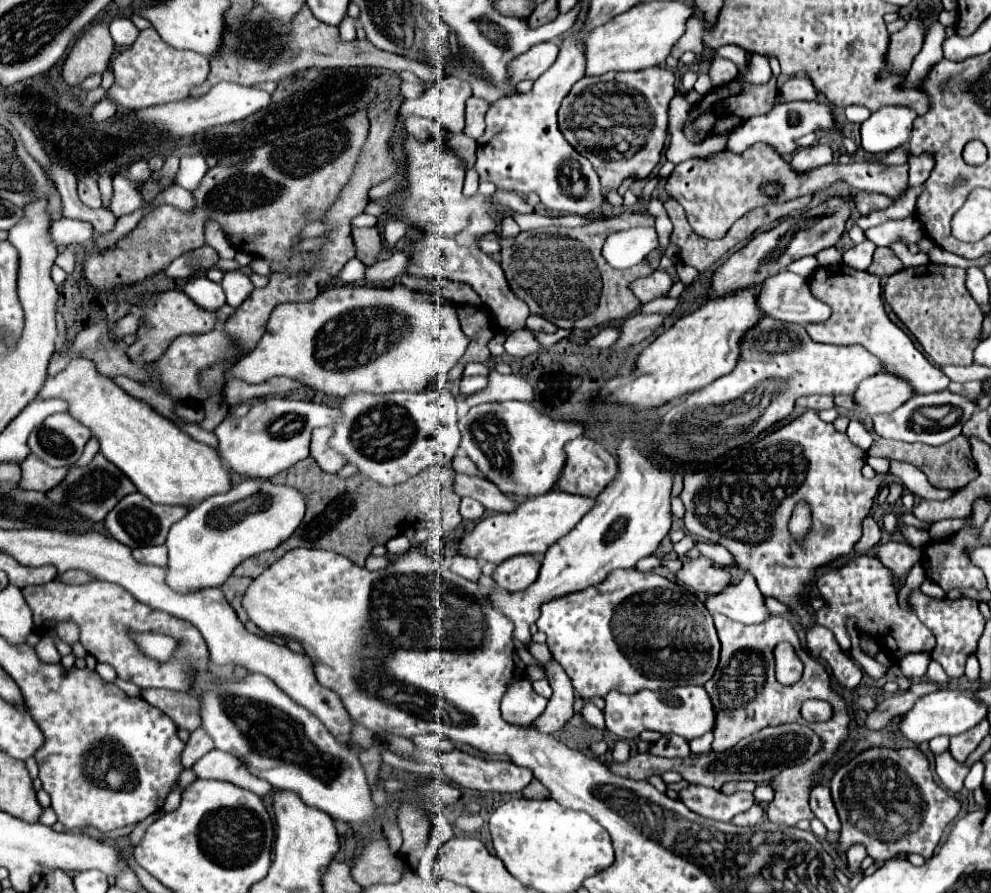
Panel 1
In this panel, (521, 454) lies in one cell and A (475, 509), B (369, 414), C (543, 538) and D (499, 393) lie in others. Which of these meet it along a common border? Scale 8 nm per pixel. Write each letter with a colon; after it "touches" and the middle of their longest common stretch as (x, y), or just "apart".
A: apart
B: touches (459, 432)
C: touches (540, 495)
D: touches (520, 401)

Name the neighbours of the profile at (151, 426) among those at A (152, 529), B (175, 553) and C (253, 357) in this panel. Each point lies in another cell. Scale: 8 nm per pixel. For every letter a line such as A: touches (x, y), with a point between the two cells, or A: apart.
A: touches (161, 503)
B: touches (213, 495)
C: apart

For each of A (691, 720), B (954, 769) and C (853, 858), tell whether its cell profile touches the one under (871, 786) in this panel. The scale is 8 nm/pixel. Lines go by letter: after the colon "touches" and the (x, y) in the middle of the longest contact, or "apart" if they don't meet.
A: apart
B: touches (944, 787)
C: touches (856, 844)

